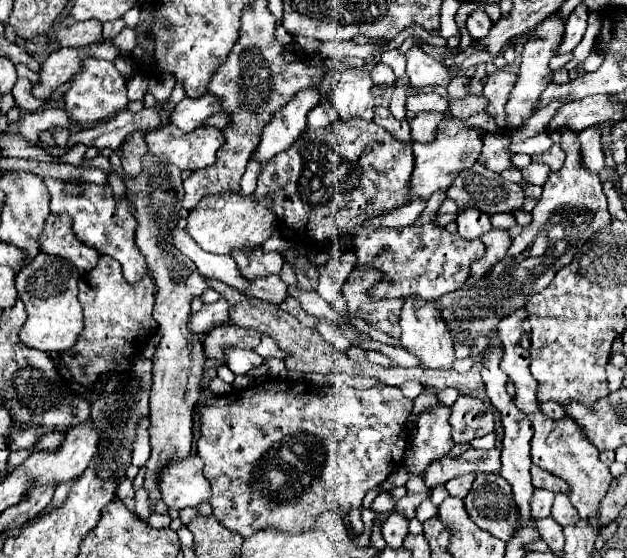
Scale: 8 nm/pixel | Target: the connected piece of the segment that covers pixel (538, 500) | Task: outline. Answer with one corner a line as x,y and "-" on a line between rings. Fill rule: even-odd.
535,489
533,495
533,517
549,517
551,515
551,507
553,507
553,491
545,491
545,489

